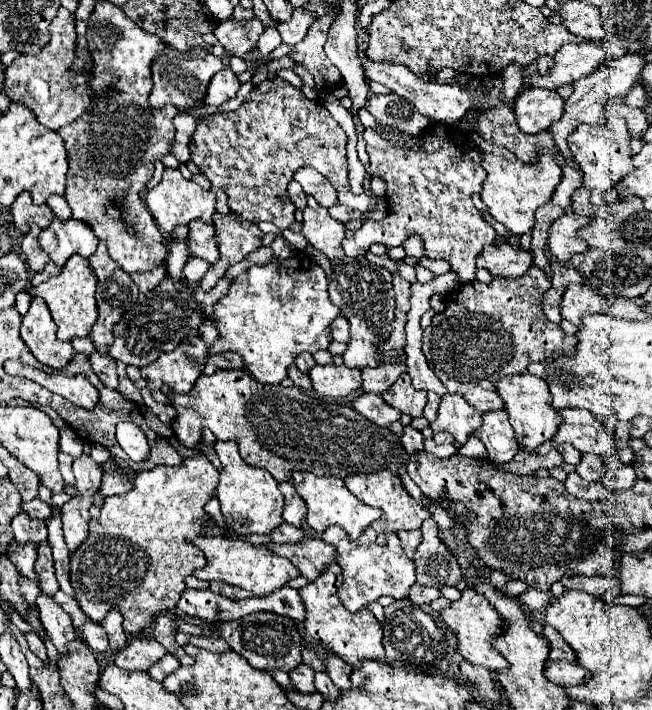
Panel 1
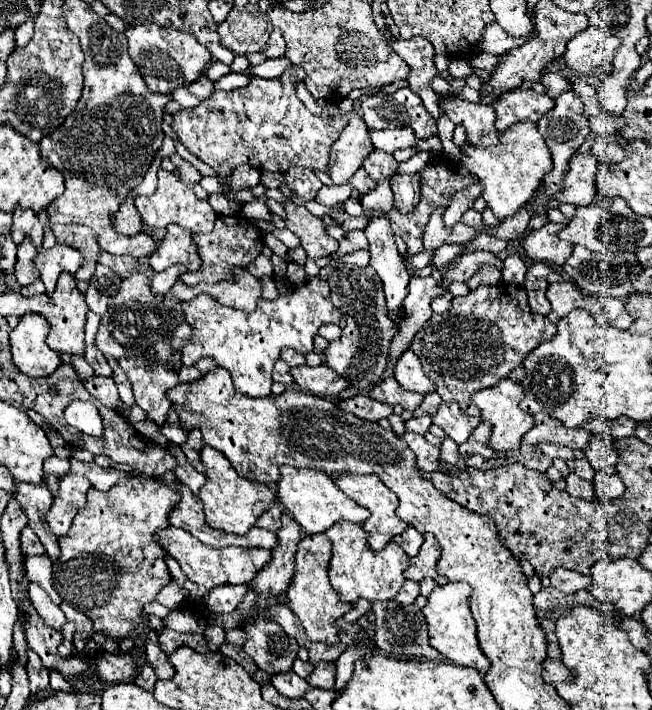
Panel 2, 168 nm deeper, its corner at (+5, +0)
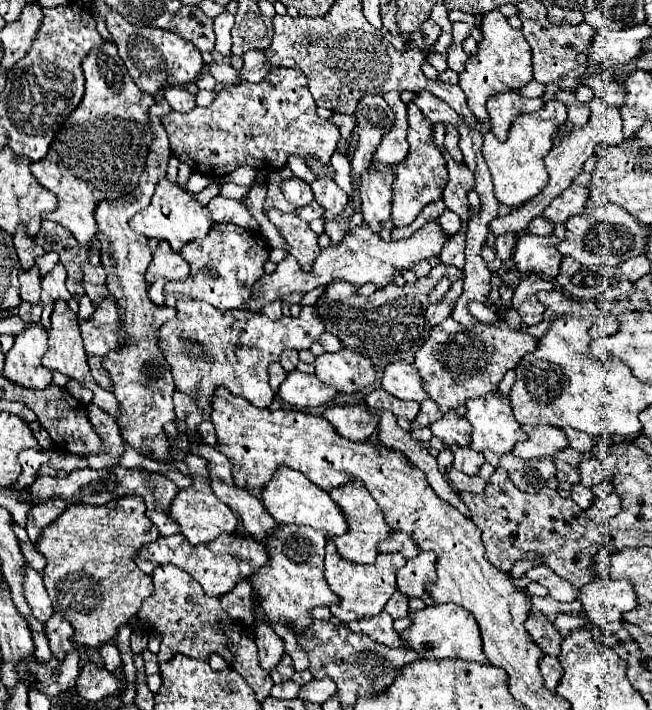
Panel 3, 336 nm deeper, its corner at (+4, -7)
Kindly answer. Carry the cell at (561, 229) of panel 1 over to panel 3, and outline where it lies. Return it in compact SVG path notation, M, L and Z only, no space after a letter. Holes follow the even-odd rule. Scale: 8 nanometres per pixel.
M535 234L519 236L513 254L517 270L521 274L535 272L545 278L555 278L559 274L563 258L557 252L555 244L557 244L555 236L535 236Z

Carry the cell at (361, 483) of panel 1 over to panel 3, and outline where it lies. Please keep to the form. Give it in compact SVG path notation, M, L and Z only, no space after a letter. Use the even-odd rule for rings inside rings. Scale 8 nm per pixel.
M349 478L349 482L345 482L345 486L337 486L337 488L329 490L329 496L339 504L339 508L345 512L345 518L349 522L349 532L333 538L337 544L337 552L351 562L373 564L379 554L379 542L387 540L393 534L389 524L385 522L383 510L379 510L373 496L369 492L365 492L365 484L353 482L353 478Z

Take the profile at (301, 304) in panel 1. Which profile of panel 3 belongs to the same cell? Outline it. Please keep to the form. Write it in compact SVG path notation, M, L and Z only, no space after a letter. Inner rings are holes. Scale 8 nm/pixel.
M183 298L177 300L177 318L163 324L159 346L171 364L175 386L185 394L195 394L205 412L217 386L225 386L231 394L247 398L257 408L267 408L275 398L269 386L269 366L279 360L283 350L307 350L325 332L325 322L317 306L303 306L297 318L269 320L265 314L249 314L245 310L221 312L209 302Z

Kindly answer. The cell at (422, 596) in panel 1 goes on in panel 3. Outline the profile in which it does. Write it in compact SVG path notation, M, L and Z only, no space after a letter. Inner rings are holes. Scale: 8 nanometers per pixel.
M395 590L393 596L391 596L391 600L387 602L385 610L391 614L393 620L407 616L407 614L409 614L409 596L405 596L405 594L401 594L399 590Z

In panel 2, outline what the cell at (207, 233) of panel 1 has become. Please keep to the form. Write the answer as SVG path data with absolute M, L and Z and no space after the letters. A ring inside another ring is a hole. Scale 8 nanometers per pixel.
M168 225L166 237L150 255L150 267L154 271L164 271L176 263L184 265L188 271L196 271L200 267L200 257L196 245L192 243L192 235L188 235L182 227Z

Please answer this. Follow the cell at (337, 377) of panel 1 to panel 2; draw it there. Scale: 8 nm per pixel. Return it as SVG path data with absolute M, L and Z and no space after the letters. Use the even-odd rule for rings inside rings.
M324 365L292 367L290 375L294 377L294 383L300 387L300 391L318 395L318 397L338 395L340 391L344 391L348 387L348 383L344 383L344 379L340 379L340 375L336 375L336 371L332 371L330 367L324 367Z

